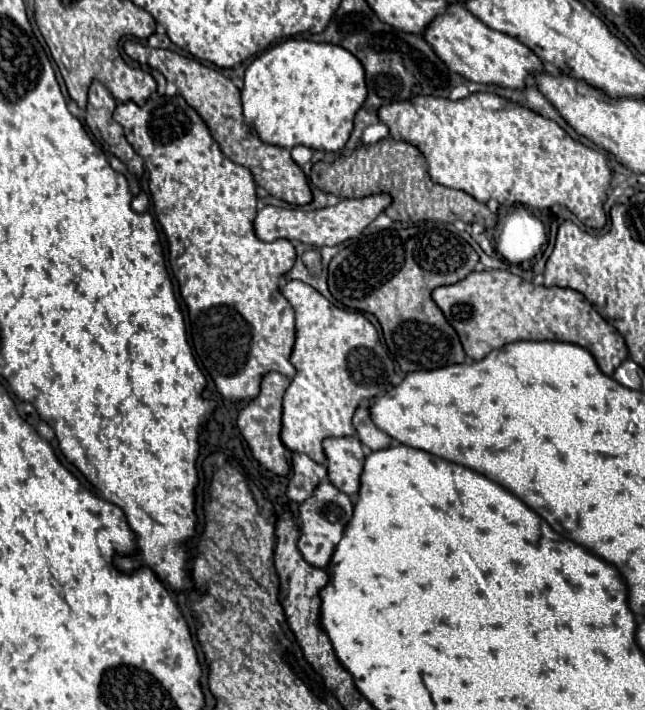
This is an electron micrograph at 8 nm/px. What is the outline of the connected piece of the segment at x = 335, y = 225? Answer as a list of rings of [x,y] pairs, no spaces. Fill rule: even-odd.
[[[387,193],[369,195],[369,197],[361,197],[361,199],[343,199],[341,203],[333,205],[333,207],[323,207],[317,211],[267,205],[257,213],[253,227],[255,227],[255,235],[259,235],[261,241],[289,239],[289,241],[301,241],[301,243],[307,243],[313,247],[333,247],[347,239],[359,237],[363,233],[363,229],[369,223],[373,223],[389,205],[391,205],[391,197]]]

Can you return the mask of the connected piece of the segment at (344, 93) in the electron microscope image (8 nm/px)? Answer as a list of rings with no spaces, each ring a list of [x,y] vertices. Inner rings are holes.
[[[285,39],[273,45],[269,51],[261,53],[245,69],[245,85],[241,89],[245,123],[259,135],[261,141],[293,149],[295,145],[305,145],[319,151],[339,151],[349,141],[353,131],[353,121],[357,111],[367,99],[365,69],[347,49],[329,43],[315,43],[307,39]]]

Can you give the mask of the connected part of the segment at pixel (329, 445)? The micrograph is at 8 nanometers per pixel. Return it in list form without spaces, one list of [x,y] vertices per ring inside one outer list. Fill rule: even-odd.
[[[329,437],[323,441],[323,449],[327,455],[329,481],[349,497],[357,497],[365,463],[361,441],[357,437]]]

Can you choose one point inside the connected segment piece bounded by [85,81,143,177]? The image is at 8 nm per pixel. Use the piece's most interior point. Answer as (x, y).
(101, 105)

